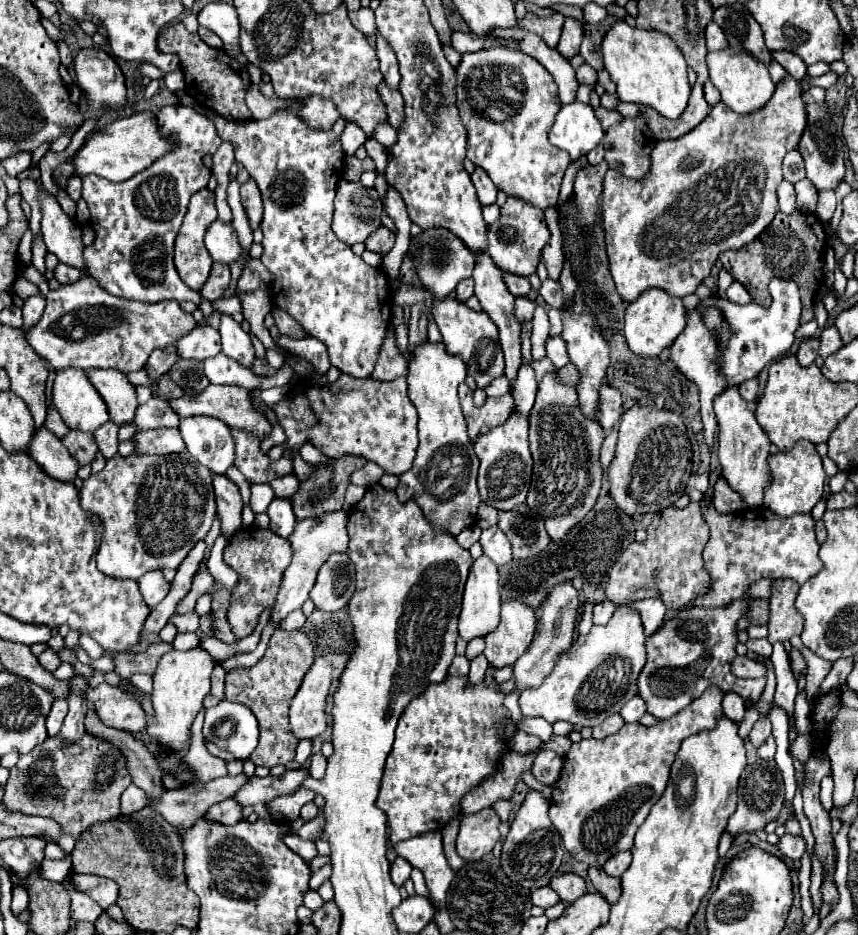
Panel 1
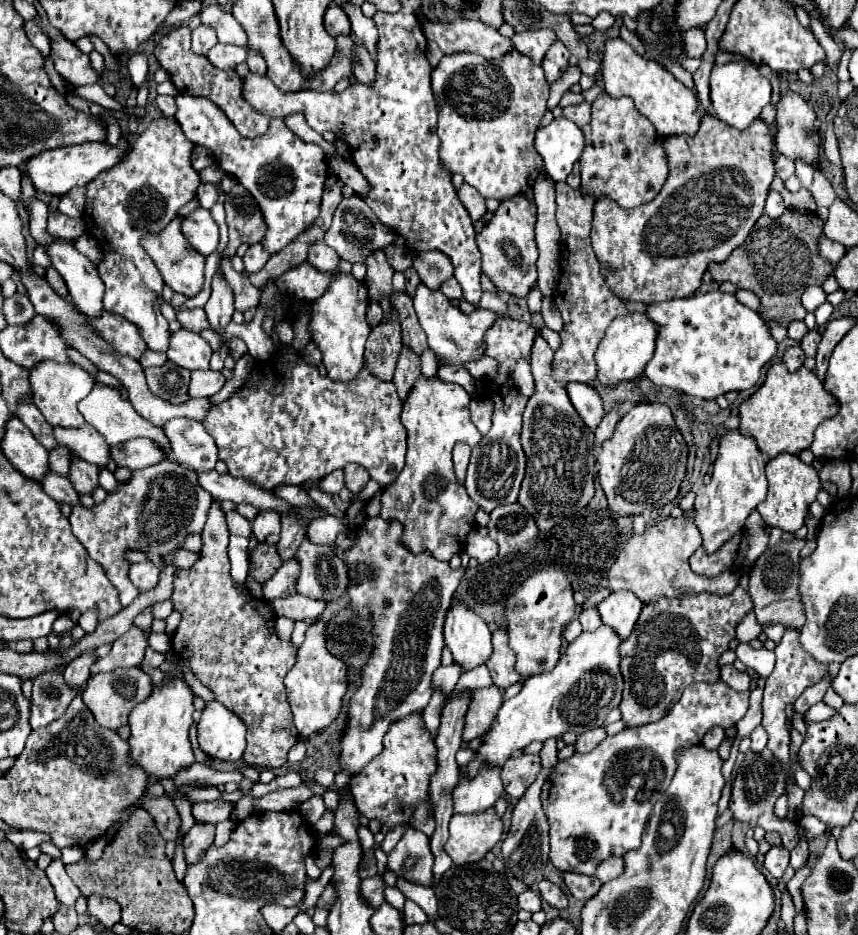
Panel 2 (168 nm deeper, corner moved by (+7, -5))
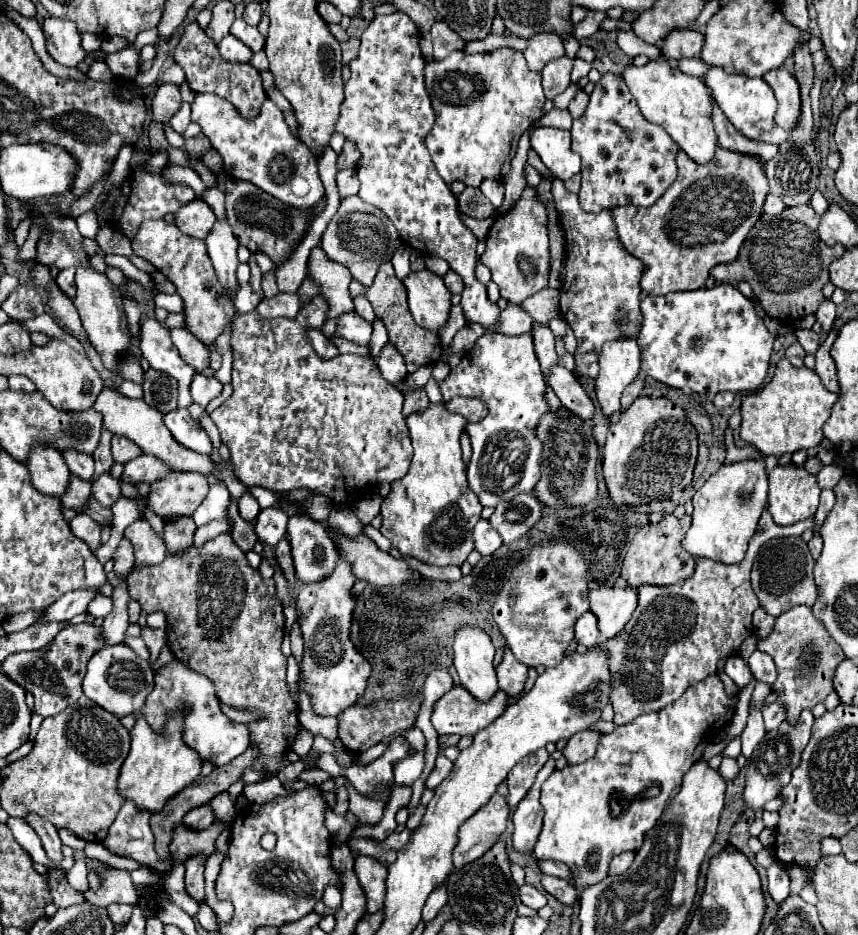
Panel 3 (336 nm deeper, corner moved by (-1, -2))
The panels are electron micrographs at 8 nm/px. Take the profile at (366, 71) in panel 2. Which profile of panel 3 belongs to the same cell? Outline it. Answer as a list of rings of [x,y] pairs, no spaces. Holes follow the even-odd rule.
[[[350,37],[346,43],[342,43],[342,63],[350,63],[356,57],[358,47],[360,47],[358,37]]]

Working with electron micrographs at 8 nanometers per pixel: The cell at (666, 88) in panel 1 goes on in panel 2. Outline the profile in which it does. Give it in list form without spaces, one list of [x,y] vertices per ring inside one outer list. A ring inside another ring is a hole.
[[[610,38],[604,46],[604,58],[602,58],[602,80],[604,90],[612,98],[630,96],[634,100],[634,106],[644,114],[656,128],[656,132],[666,136],[678,136],[678,134],[696,134],[700,118],[698,118],[698,102],[694,94],[678,82],[664,66],[660,66],[656,60],[644,58],[632,50],[622,38]]]

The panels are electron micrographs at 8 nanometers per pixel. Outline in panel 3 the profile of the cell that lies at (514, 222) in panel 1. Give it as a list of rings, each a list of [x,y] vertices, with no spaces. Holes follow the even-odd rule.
[[[526,187],[520,201],[508,211],[502,213],[486,239],[486,251],[480,257],[480,261],[490,269],[492,273],[492,281],[498,285],[500,289],[500,297],[504,297],[508,303],[522,303],[524,299],[528,299],[530,295],[534,295],[536,291],[544,289],[548,285],[548,273],[550,273],[550,253],[548,253],[548,231],[546,231],[546,209],[542,207],[542,203],[536,197],[536,191],[532,187]]]

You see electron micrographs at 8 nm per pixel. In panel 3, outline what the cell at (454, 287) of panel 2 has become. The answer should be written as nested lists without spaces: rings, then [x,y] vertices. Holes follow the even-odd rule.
[[[448,271],[442,279],[444,279],[446,287],[448,287],[452,293],[460,293],[460,291],[462,291],[462,279],[460,279],[460,275],[456,275],[454,271]]]

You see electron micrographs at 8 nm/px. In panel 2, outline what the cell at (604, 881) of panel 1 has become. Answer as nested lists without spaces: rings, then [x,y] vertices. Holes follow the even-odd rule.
[[[564,872],[564,882],[570,888],[572,896],[576,900],[582,900],[582,902],[596,896],[600,886],[602,886],[602,882],[596,876],[584,876],[578,872]]]

